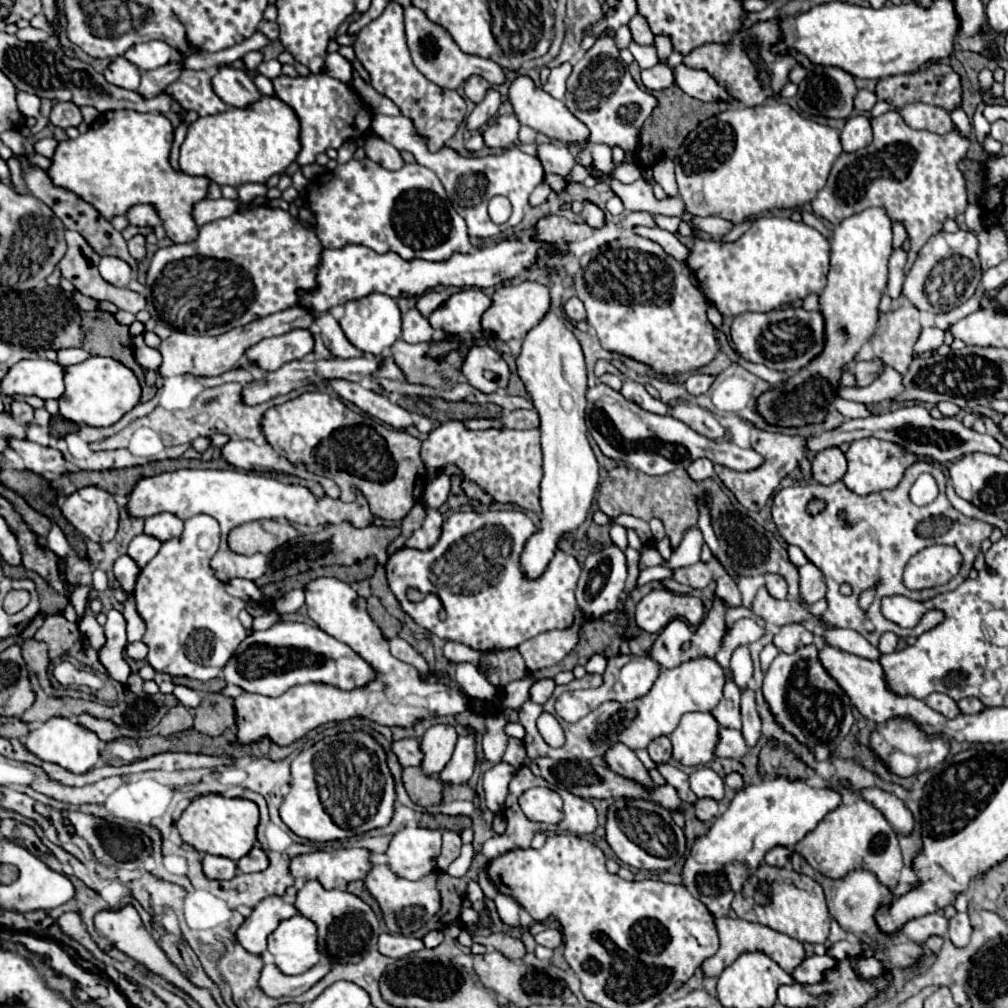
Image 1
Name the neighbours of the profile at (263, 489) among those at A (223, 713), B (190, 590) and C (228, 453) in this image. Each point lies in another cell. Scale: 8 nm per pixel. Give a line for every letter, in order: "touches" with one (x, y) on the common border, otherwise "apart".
A: apart
B: touches (219, 544)
C: touches (255, 471)

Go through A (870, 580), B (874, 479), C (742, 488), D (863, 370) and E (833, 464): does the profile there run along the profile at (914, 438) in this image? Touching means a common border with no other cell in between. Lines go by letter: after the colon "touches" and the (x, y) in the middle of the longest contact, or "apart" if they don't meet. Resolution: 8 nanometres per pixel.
A: touches (932, 461)
B: touches (890, 441)
C: touches (805, 446)
D: apart
E: touches (825, 449)

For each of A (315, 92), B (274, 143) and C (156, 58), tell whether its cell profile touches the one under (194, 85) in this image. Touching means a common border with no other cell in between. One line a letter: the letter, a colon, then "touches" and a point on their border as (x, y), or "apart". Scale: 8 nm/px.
A: apart
B: touches (214, 114)
C: apart

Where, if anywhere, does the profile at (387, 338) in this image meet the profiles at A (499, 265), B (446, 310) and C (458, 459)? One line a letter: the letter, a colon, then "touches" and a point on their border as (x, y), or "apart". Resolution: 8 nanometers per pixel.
A: touches (368, 295)
B: apart
C: apart

